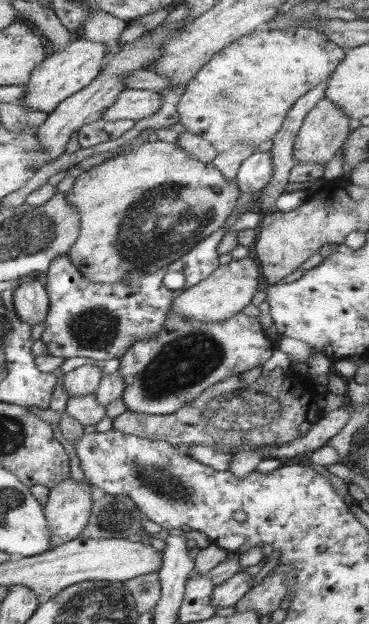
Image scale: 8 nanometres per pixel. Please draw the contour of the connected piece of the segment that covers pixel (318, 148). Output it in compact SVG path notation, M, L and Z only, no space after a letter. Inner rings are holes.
M322 98L314 109L311 109L304 118L301 128L294 143L294 158L298 162L312 162L316 164L327 164L330 159L339 155L347 143L350 135L350 119L343 114L343 111L336 107L332 100Z

